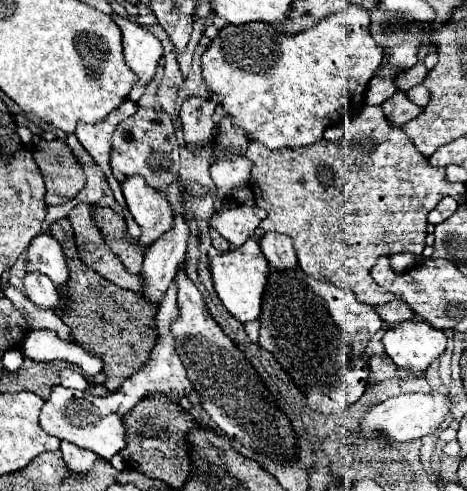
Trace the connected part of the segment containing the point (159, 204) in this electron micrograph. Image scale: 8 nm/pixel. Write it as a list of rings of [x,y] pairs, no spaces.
[[[128,177],[122,185],[122,193],[128,203],[128,211],[142,229],[138,245],[150,247],[164,233],[168,233],[168,229],[172,229],[174,211],[170,203],[164,193],[148,189],[142,177]]]

